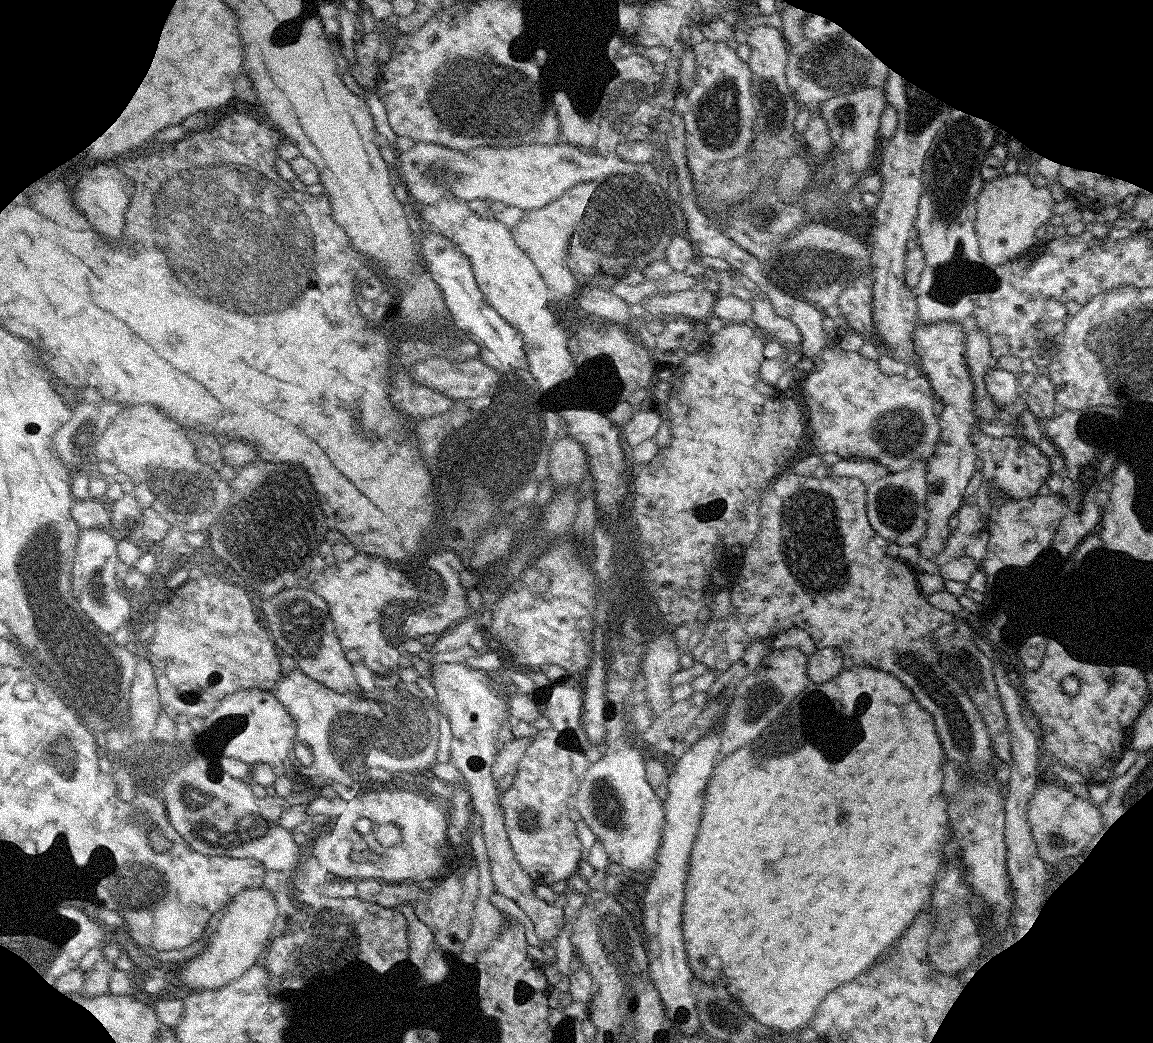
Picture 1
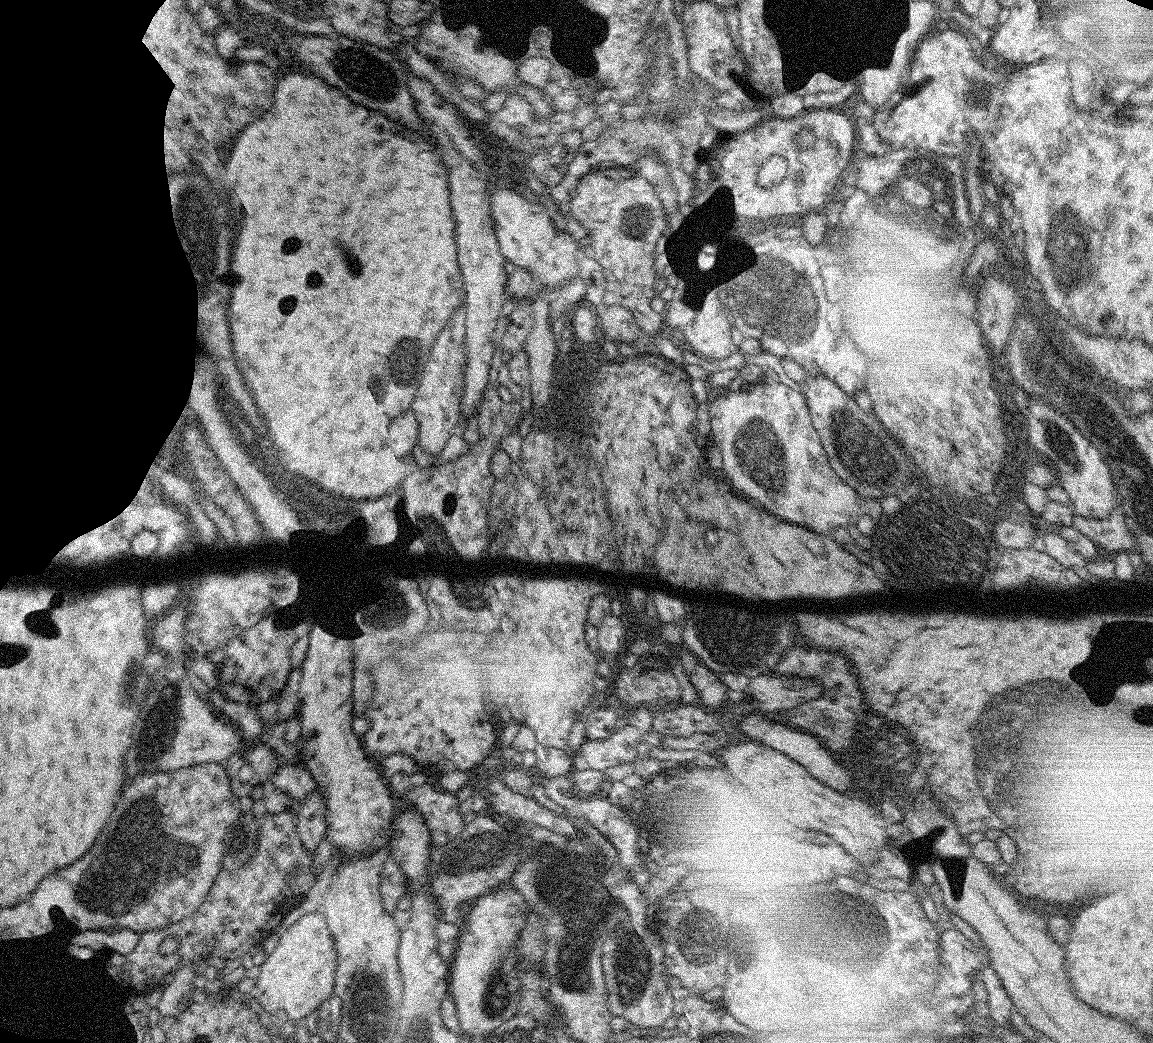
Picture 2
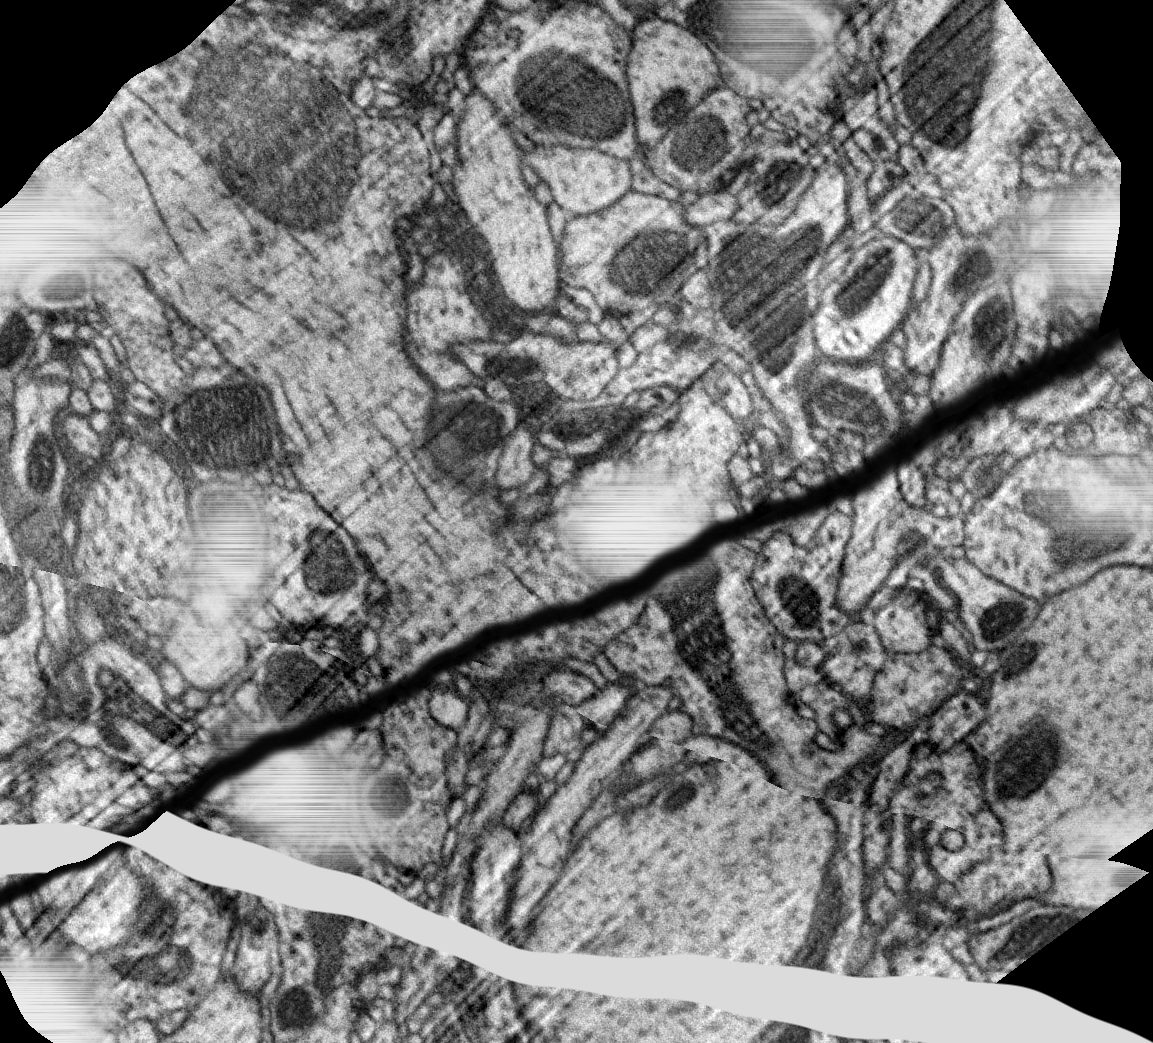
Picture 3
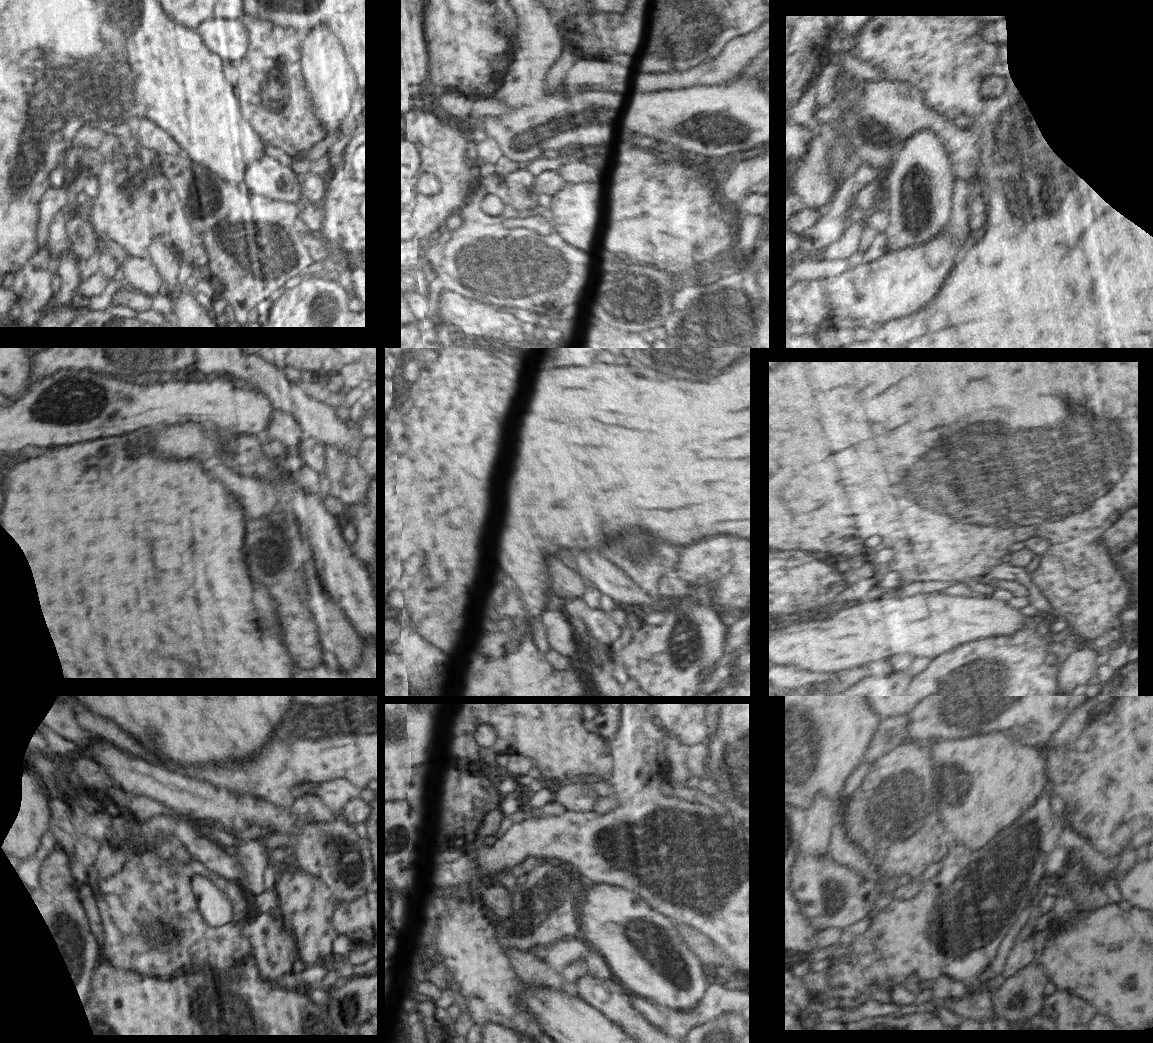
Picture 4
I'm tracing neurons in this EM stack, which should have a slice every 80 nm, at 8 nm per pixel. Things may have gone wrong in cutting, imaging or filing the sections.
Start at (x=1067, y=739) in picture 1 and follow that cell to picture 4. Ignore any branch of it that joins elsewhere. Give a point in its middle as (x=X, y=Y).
(x=153, y=894)

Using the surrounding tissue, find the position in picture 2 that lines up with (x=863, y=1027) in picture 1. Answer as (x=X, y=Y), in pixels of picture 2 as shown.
(x=220, y=78)

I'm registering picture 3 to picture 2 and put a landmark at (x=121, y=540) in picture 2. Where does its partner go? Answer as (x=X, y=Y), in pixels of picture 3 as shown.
(x=972, y=855)

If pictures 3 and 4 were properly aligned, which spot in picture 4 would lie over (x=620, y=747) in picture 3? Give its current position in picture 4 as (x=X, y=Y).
(x=323, y=547)

